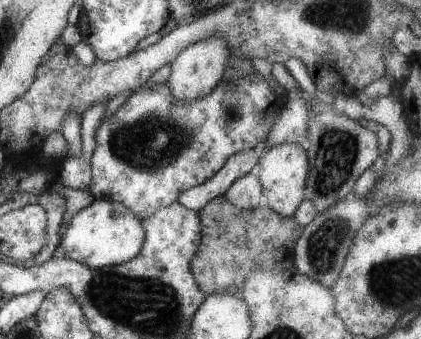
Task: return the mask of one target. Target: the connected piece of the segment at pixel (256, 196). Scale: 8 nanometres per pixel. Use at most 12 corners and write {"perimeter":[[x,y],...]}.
{"perimeter":[[257,171],[236,180],[226,199],[239,208],[264,204]]}

